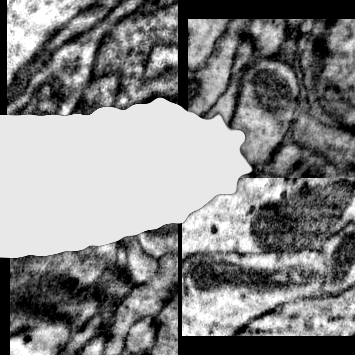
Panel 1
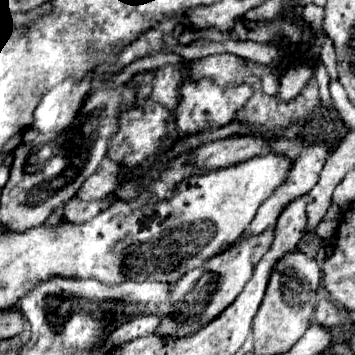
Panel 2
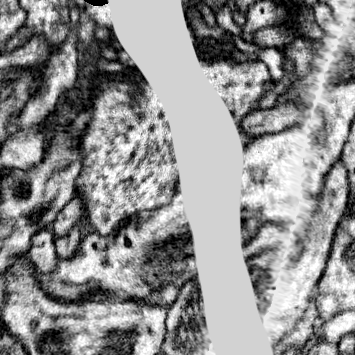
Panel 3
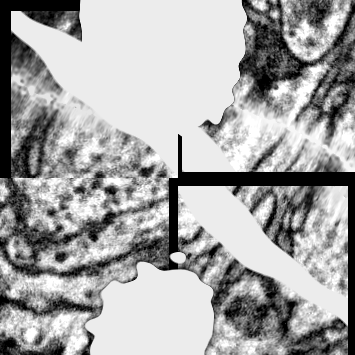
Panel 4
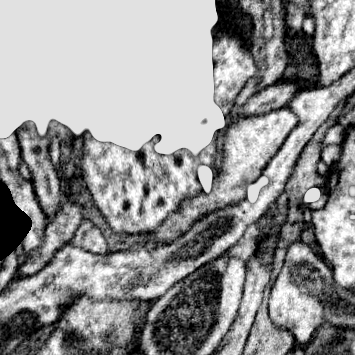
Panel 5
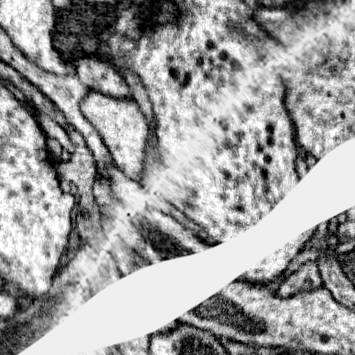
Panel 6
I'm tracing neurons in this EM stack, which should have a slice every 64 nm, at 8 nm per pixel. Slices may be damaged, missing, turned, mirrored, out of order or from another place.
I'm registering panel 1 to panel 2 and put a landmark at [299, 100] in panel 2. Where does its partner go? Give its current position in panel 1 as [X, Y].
[91, 252]

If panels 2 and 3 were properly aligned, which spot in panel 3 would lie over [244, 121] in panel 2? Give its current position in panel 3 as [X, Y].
[261, 98]

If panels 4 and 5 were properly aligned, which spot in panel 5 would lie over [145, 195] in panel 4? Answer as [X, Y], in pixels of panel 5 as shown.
[191, 170]

